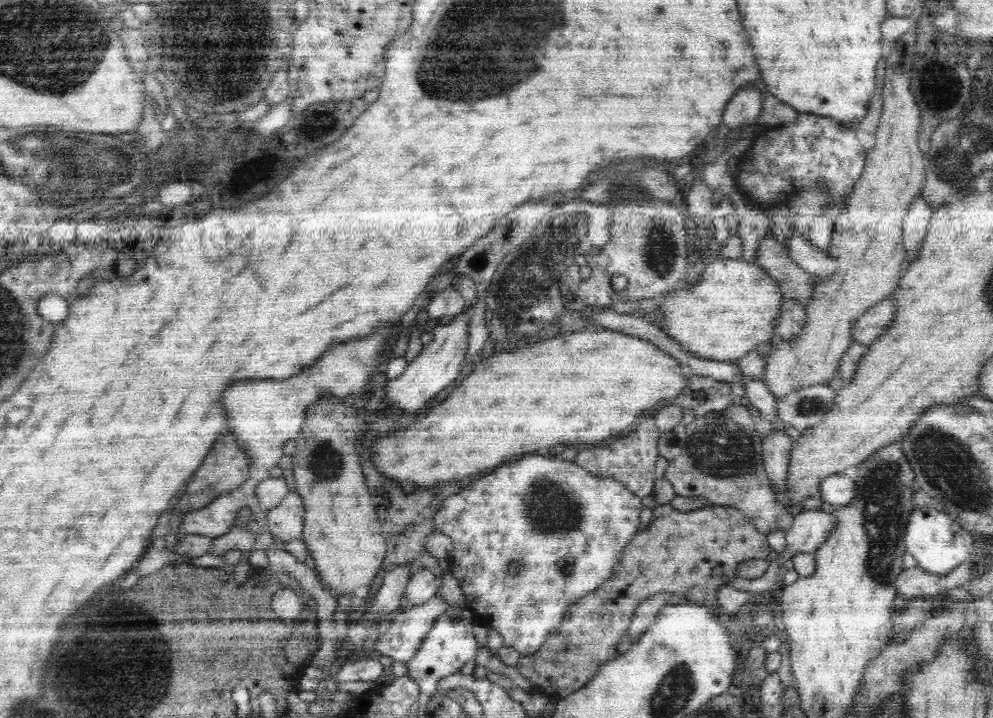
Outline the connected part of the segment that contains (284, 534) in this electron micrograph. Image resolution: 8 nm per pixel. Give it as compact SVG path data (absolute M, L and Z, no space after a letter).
M296 491L288 493L278 506L267 511L267 524L274 537L296 540L303 534L305 508Z

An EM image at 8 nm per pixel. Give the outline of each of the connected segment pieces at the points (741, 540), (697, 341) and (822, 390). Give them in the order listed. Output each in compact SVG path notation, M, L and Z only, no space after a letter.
M657 504L653 509L653 518L646 529L639 531L624 548L620 562L614 568L614 576L598 586L592 594L574 602L560 626L560 632L552 633L544 645L532 655L522 656L517 670L531 681L531 685L540 686L549 697L563 698L592 682L602 665L618 658L618 642L628 635L629 624L638 605L656 593L672 596L684 596L687 602L700 604L715 610L717 590L729 586L728 581L737 576L738 564L748 559L766 559L771 548L766 535L758 532L747 516L738 508L731 506L708 505L691 511L678 511L672 505Z
M716 258L715 262L706 265L703 270L703 274L701 279L698 280L697 283L692 285L688 290L685 288L685 284L681 283L681 286L677 287L672 292L668 292L664 294L664 302L661 304L658 315L650 314L648 316L644 315L649 321L652 321L654 324L658 324L660 329L664 330L666 335L672 337L674 341L680 343L686 351L707 359L712 359L715 361L731 361L736 362L738 358L742 358L742 356L746 356L748 352L752 352L752 350L763 350L765 347L769 347L769 345L773 346L777 340L777 334L774 332L774 328L776 328L776 318L779 318L781 314L781 309L783 308L783 303L785 302L785 296L782 294L781 287L777 286L776 282L772 280L758 265L754 264L754 262L749 263L748 261L743 260L742 258Z
M824 385L808 386L778 398L779 417L793 434L806 434L808 428L824 422L826 414L834 406L836 390Z

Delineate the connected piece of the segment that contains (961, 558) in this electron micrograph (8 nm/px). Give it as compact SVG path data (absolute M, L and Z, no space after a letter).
M913 508L906 526L904 542L917 566L932 574L946 574L969 562L971 537L956 517L933 508Z

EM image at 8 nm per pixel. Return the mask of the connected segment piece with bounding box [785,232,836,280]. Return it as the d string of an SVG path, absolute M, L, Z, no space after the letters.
M796 232L790 236L785 246L788 254L798 266L811 274L812 280L824 280L836 272L836 261L828 257L825 251L814 247L810 241L802 239Z

